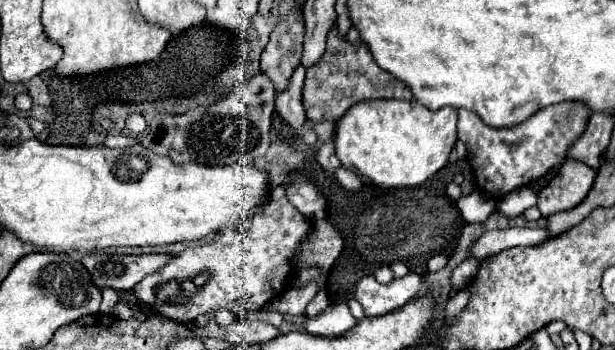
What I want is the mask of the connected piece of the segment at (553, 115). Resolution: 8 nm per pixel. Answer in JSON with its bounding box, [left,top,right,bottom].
[458,102,590,198]

